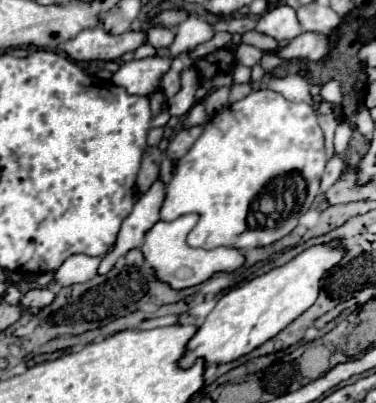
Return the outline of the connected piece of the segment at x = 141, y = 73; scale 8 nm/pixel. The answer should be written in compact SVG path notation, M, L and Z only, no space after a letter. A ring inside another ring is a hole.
M172 57L132 59L120 65L120 69L112 75L112 81L132 95L148 95L160 85L160 79L168 71L170 63Z

